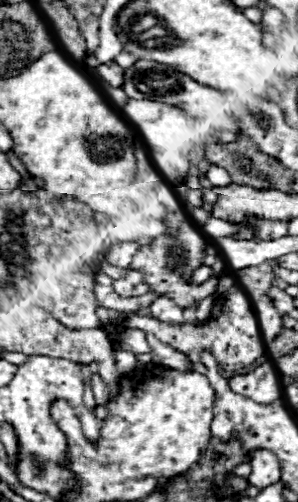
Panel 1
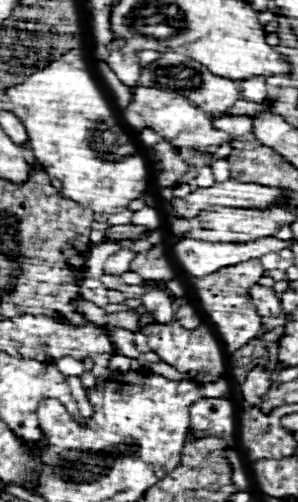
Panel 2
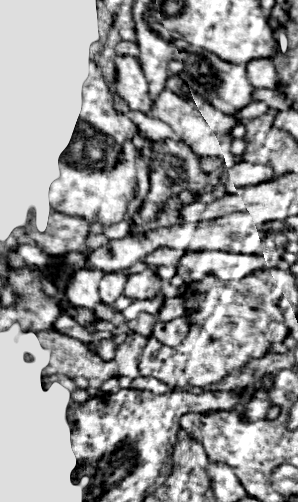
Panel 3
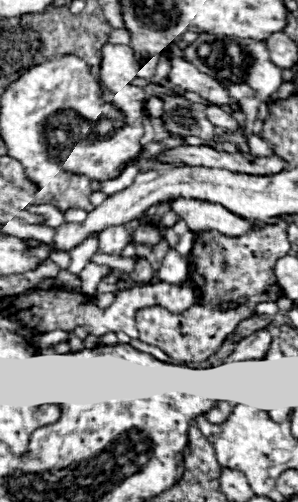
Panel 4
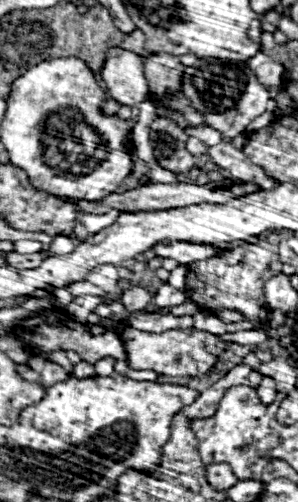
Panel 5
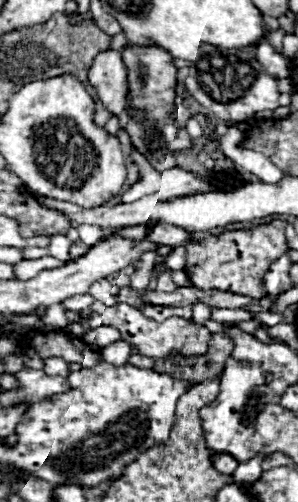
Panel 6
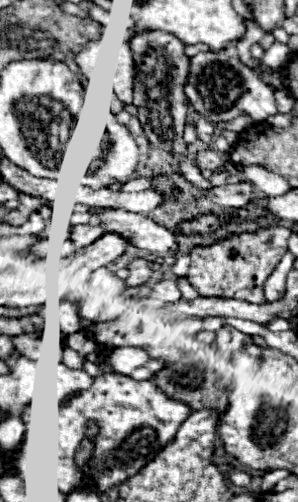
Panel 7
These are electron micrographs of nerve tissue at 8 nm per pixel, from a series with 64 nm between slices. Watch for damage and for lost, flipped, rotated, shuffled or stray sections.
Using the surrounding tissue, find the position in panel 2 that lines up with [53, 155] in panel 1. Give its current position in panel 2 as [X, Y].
[70, 155]

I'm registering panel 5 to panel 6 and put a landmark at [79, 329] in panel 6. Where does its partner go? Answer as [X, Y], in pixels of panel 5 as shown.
[81, 319]

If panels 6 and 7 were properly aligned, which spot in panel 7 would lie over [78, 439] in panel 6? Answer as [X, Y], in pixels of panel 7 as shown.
[90, 454]

